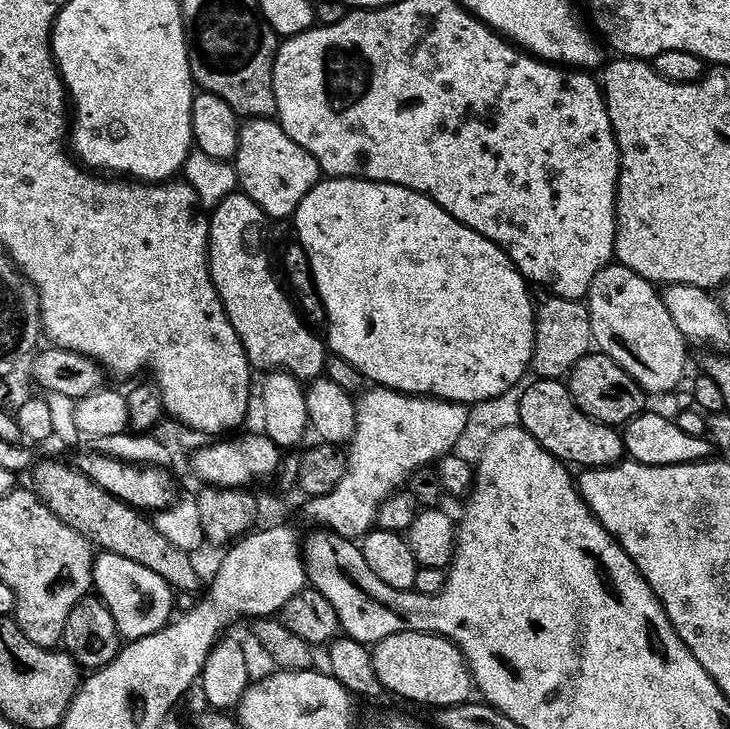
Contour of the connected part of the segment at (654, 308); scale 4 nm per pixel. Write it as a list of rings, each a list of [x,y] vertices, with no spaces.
[[[613,262],[594,274],[586,303],[593,345],[629,372],[645,393],[668,392],[683,378],[689,345],[670,318],[657,285]]]

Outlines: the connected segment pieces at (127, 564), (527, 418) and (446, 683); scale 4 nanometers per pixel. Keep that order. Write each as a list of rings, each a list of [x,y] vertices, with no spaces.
[[[99,551],[92,561],[92,583],[97,596],[111,611],[121,637],[127,641],[162,630],[173,615],[174,590],[169,583],[160,574],[125,556]]]
[[[536,378],[533,381],[533,384],[525,383],[523,385],[524,393],[521,394],[520,405],[516,408],[517,414],[520,415],[518,424],[519,427],[525,428],[551,456],[561,462],[573,460],[574,463],[580,464],[581,469],[602,468],[606,464],[619,464],[621,460],[625,459],[623,435],[613,425],[603,424],[588,417],[574,402],[572,392],[563,379]]]
[[[395,632],[371,649],[372,669],[389,693],[416,704],[436,704],[437,709],[465,703],[473,695],[472,672],[458,646],[433,632]]]

